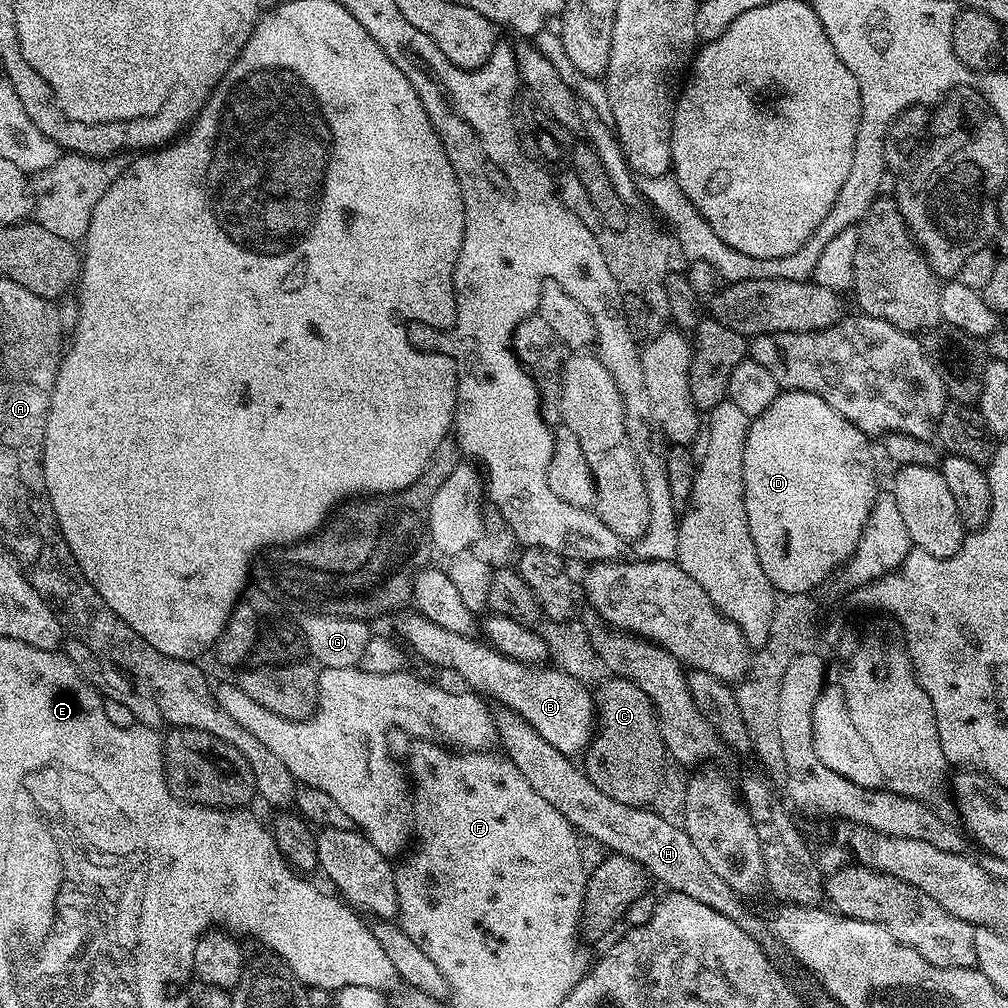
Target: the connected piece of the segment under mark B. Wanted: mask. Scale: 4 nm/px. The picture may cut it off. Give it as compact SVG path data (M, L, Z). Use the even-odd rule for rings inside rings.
M415 610L408 611L403 613L405 616L397 622L396 628L426 663L457 672L471 691L504 704L500 706L516 713L560 753L578 756L591 744L596 725L595 697L583 681L554 666L518 663L483 639L442 630L442 626L430 622L430 618Z

